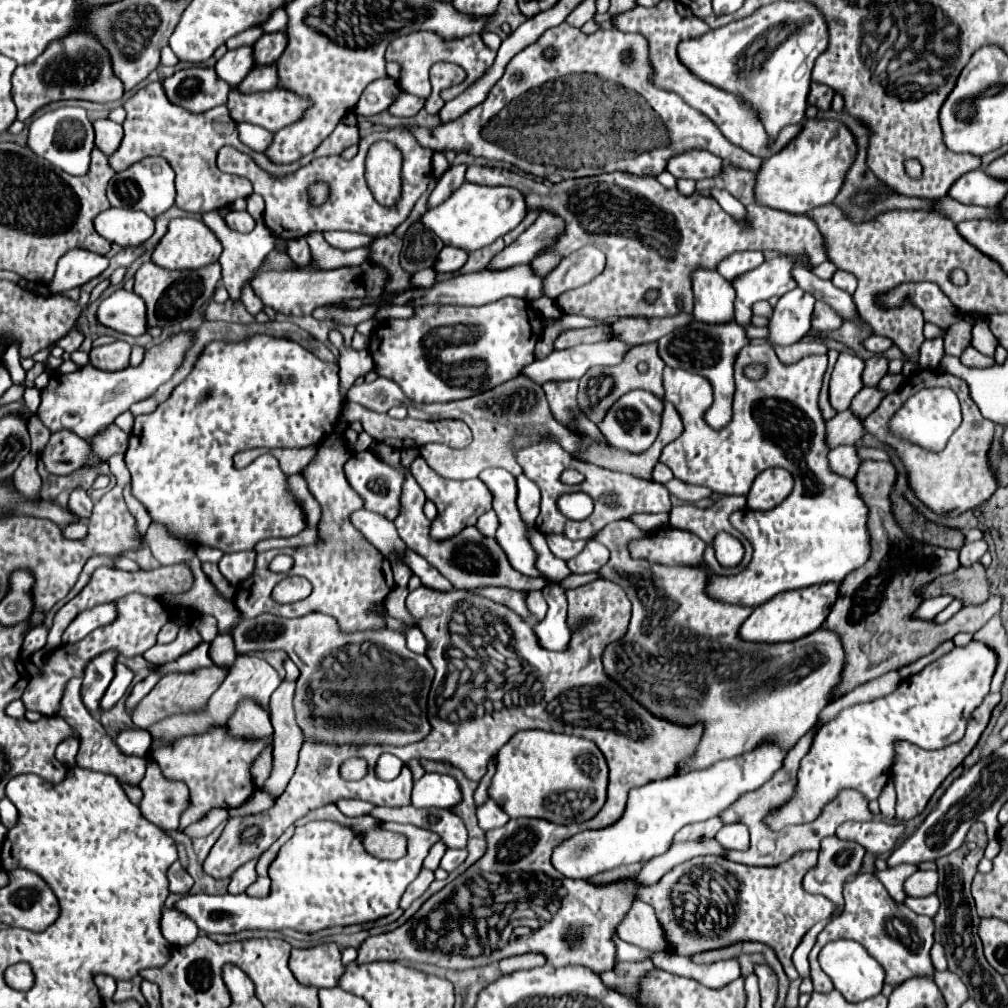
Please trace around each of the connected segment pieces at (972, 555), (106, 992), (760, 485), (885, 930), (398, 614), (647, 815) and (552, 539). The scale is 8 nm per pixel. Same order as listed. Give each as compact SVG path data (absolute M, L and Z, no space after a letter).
M982 539L982 541L974 541L974 543L966 543L966 545L960 549L960 563L962 563L964 567L970 567L972 563L980 561L980 557L986 553L986 549L988 549L988 545L986 545L984 539Z
M94 975L94 983L96 983L98 991L100 991L100 997L104 1001L110 1001L114 991L116 991L116 981L110 975Z
M782 467L766 469L756 477L756 481L746 497L748 507L758 509L758 511L772 509L772 507L780 505L792 493L792 487L794 487L794 479L786 469L782 469Z
M860 873L844 885L846 907L838 919L834 919L816 939L814 949L810 951L810 977L814 991L828 993L832 991L832 981L820 969L816 957L828 941L836 939L854 939L868 949L868 953L884 967L886 983L896 987L910 977L934 977L934 965L930 961L930 949L934 943L934 921L930 917L916 915L906 909L906 905L896 903L872 873Z
M390 592L385 598L385 605L388 609L388 614L394 619L400 619L404 625L414 627L416 621L414 617L408 613L406 609L406 598L409 592Z
M764 739L752 751L746 751L736 757L736 761L718 761L710 765L710 769L690 771L686 775L670 777L664 781L652 781L644 787L636 787L628 795L628 805L620 821L606 829L582 831L566 839L554 849L552 865L566 877L590 879L618 865L646 863L648 859L666 853L672 845L672 837L684 825L718 817L742 793L756 791L760 785L770 781L774 773L784 765L786 753L788 749L782 749L774 741Z
M546 535L546 539L548 539L550 551L554 555L558 555L558 559L564 559L564 561L576 557L582 551L582 547L586 545L584 541L572 541L572 539L562 537L562 535Z

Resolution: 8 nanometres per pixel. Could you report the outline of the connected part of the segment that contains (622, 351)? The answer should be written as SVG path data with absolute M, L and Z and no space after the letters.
M610 337L606 341L590 345L576 345L564 351L552 351L548 357L536 359L522 373L540 385L554 379L580 379L588 369L596 365L602 367L618 365L630 349L632 345L616 337Z

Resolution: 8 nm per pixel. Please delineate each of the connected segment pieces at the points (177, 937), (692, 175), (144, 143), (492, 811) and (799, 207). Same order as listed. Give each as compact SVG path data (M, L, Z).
M164 909L160 925L162 925L162 935L168 939L170 945L176 947L192 943L200 933L194 921L190 921L190 917L186 917L186 913L178 909Z
M692 149L674 155L666 165L666 171L670 171L676 179L694 179L694 181L714 177L720 173L720 169L722 169L722 159L702 149L700 151Z
M160 81L148 83L146 87L138 89L124 103L124 109L126 109L124 137L122 137L118 151L108 157L110 167L114 171L122 171L144 157L150 157L150 155L164 157L170 163L170 167L176 171L176 207L180 207L188 213L208 213L208 211L224 209L224 207L230 207L236 199L240 199L240 197L246 199L250 195L250 181L246 181L244 177L223 173L216 167L216 153L220 151L222 145L230 145L230 147L236 147L238 151L248 153L258 163L258 167L262 167L270 175L286 177L286 175L294 173L296 169L308 165L316 157L340 155L344 149L348 149L360 141L356 127L338 123L336 129L332 131L332 135L328 139L324 139L322 145L314 153L310 153L290 165L276 165L276 163L270 163L270 159L262 157L262 153L246 147L238 139L236 123L230 119L228 109L224 105L214 107L206 113L190 113L190 111L170 103Z
M490 799L476 809L476 817L478 817L478 823L480 823L480 827L484 831L490 831L490 829L496 829L500 825L506 825L508 819L510 819L506 815L506 811L500 805L496 805L496 801L490 801Z
M806 119L798 139L790 141L786 149L762 163L756 177L756 199L762 205L804 215L814 207L834 201L844 185L846 173L856 159L856 139L842 121L836 119Z

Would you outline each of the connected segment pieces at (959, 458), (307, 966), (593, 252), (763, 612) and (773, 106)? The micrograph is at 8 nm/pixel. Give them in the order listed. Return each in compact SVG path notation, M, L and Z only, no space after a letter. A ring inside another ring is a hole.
M920 369L914 371L908 379L906 385L902 385L902 389L886 395L880 403L880 407L864 419L864 427L868 433L876 435L882 443L890 445L896 449L896 453L902 457L906 469L908 469L908 479L912 489L916 491L918 499L928 505L932 511L936 511L938 515L960 515L968 509L976 509L982 503L986 503L994 491L998 489L998 477L996 471L990 467L988 463L988 451L992 447L992 439L994 439L994 423L986 421L980 413L978 407L974 405L974 401L968 395L966 383L958 377L952 375L934 375L938 371L928 371L928 369ZM922 387L948 387L952 389L962 405L962 425L958 427L958 431L950 437L950 441L946 443L946 447L938 453L916 447L910 441L902 441L900 437L894 437L894 433L890 433L890 417L894 417L894 413L906 403L906 399L910 395L914 395L918 389Z
M329 942L310 948L293 948L290 955L290 971L300 985L330 989L336 987L345 972L341 964L339 948L336 943Z
M586 245L574 251L570 257L564 257L554 271L546 275L544 279L546 297L558 297L564 291L590 283L598 273L602 273L604 265L606 257L594 245Z
M826 583L826 585L812 585L810 589L794 589L794 593L778 593L770 601L754 607L752 615L740 627L740 637L744 641L796 641L800 637L810 635L816 631L824 621L826 613L830 613L834 601L838 599L838 585L840 583Z
M774 1L752 15L732 21L720 29L712 29L702 37L688 39L680 43L678 57L680 61L700 79L718 85L720 89L742 97L744 101L752 103L754 109L762 115L764 129L770 137L778 137L778 129L786 125L796 125L804 121L804 113L808 107L808 91L810 91L810 73L814 61L820 53L828 47L828 27L822 11L810 5L808 1Z

